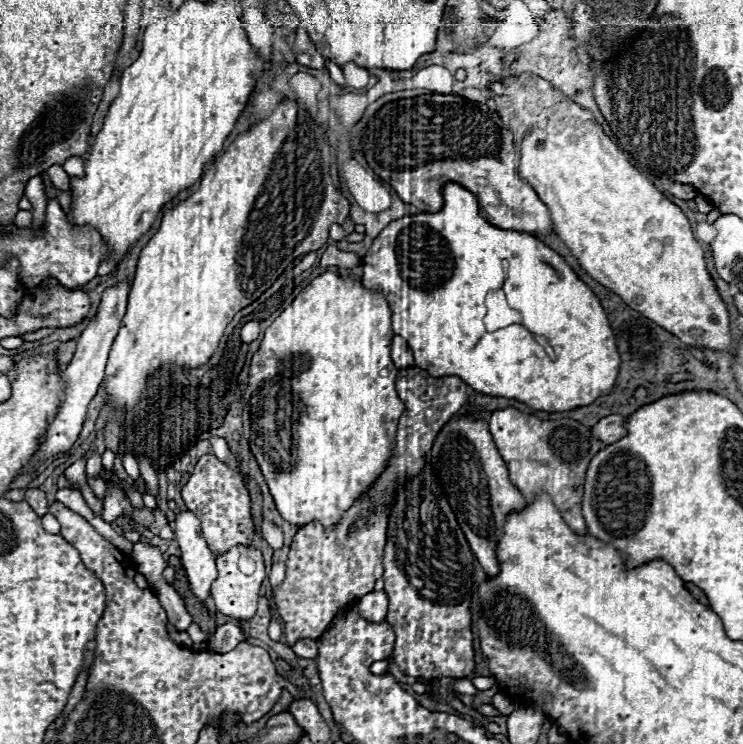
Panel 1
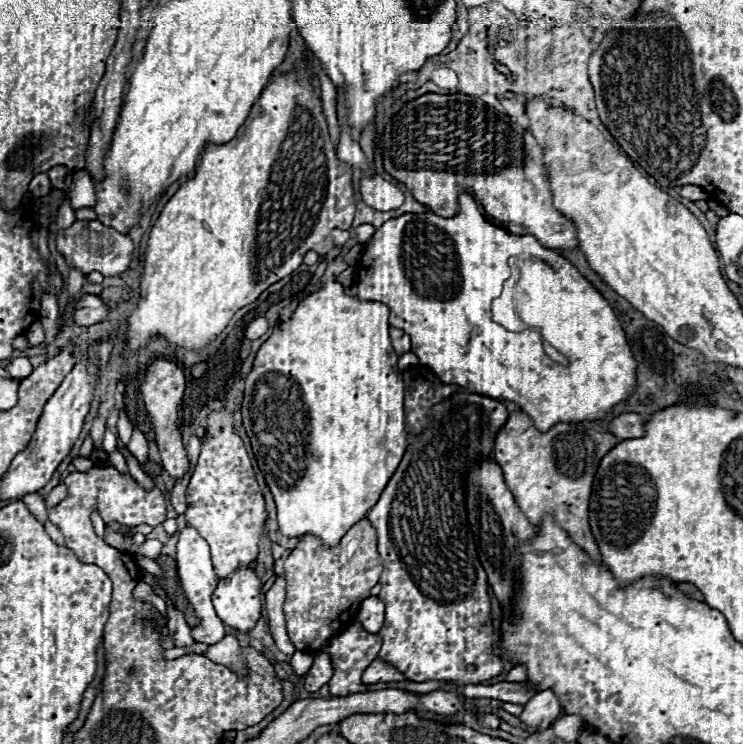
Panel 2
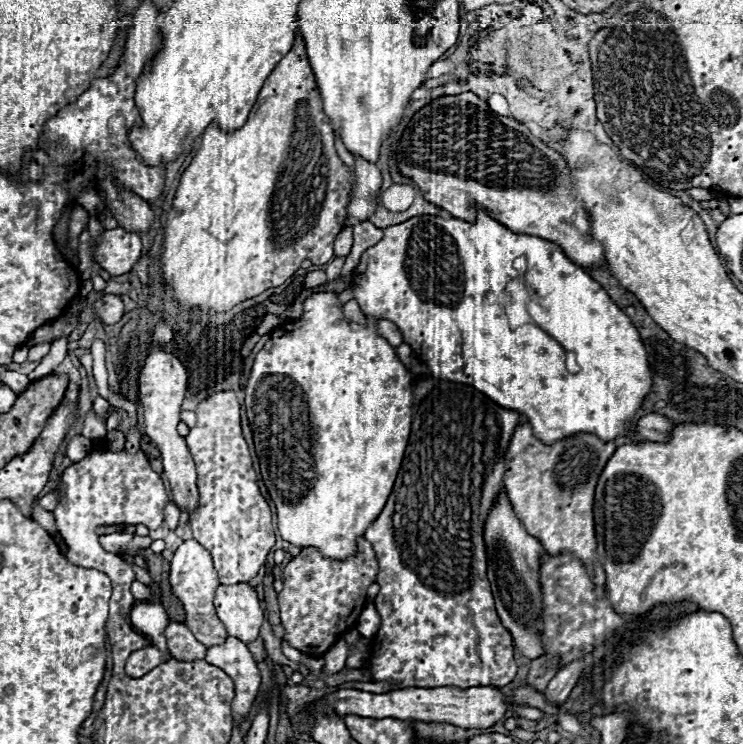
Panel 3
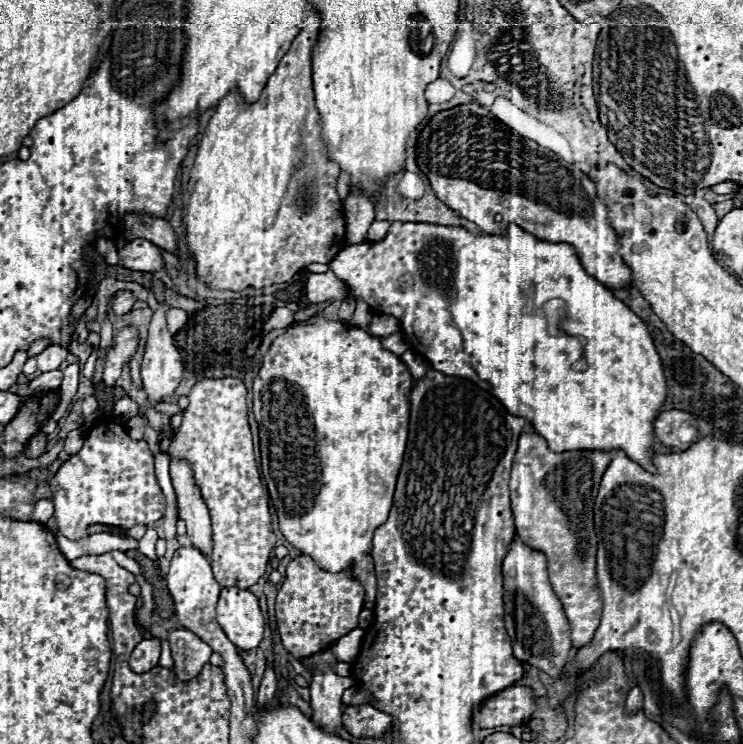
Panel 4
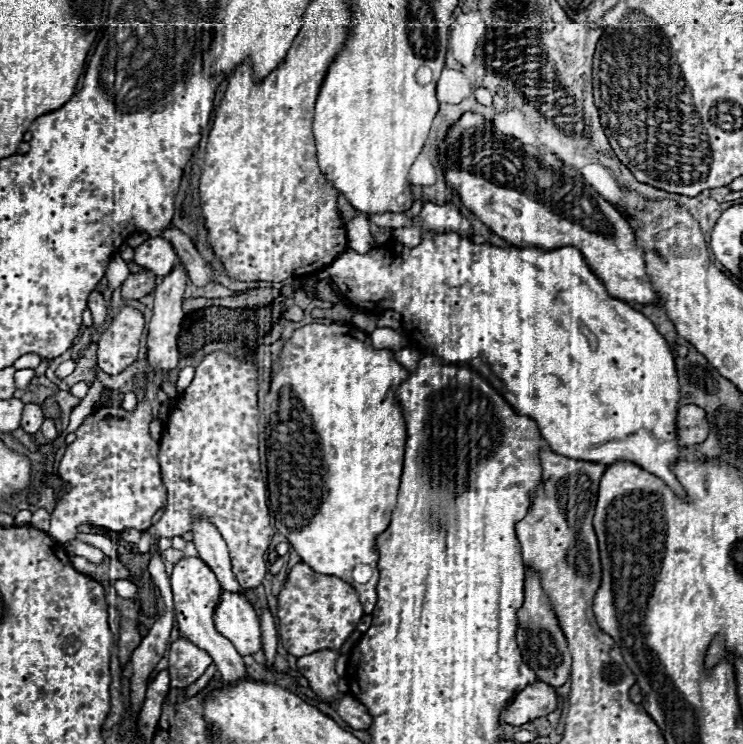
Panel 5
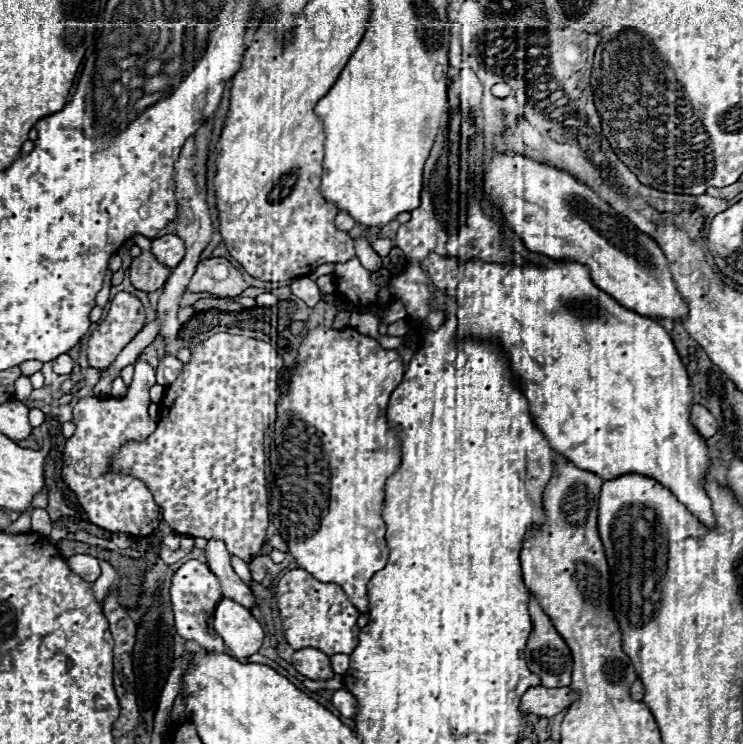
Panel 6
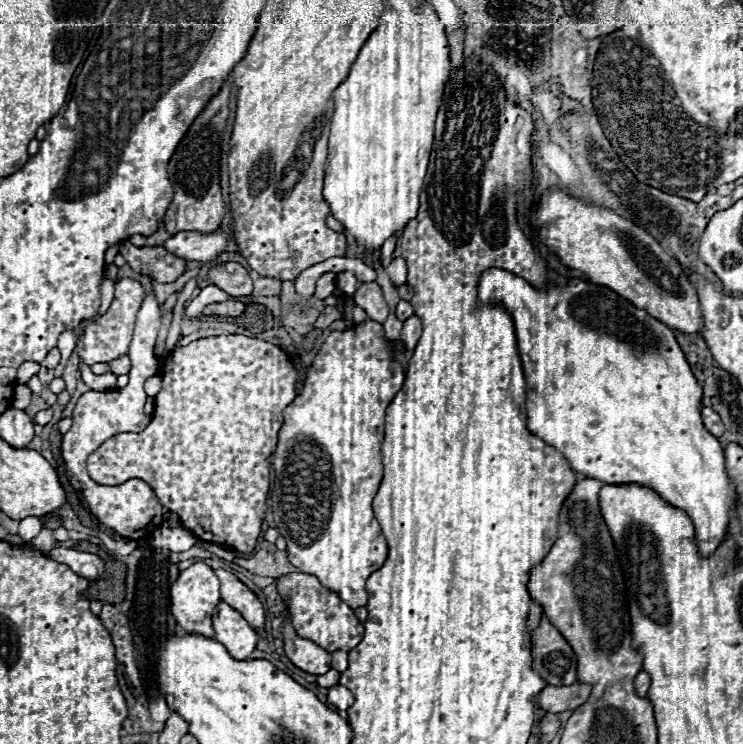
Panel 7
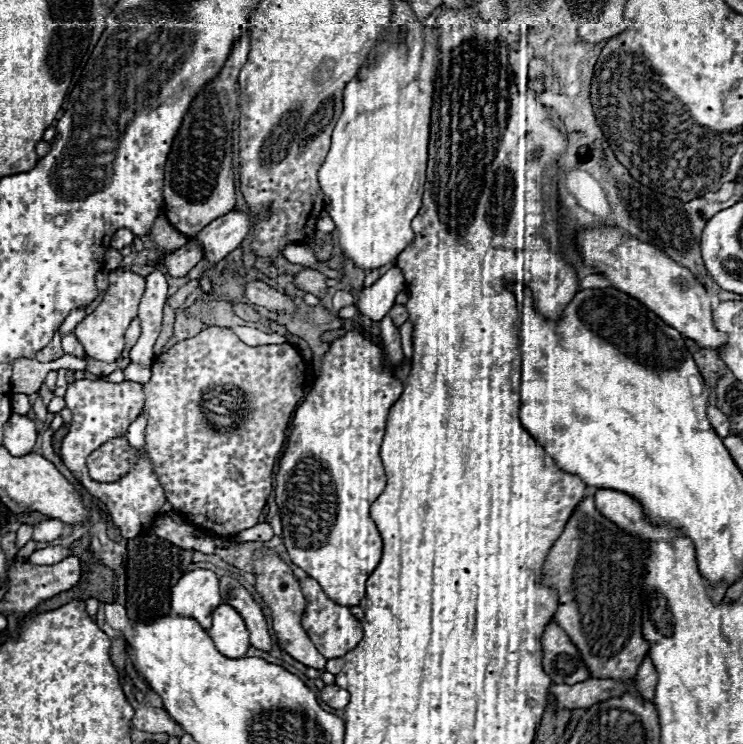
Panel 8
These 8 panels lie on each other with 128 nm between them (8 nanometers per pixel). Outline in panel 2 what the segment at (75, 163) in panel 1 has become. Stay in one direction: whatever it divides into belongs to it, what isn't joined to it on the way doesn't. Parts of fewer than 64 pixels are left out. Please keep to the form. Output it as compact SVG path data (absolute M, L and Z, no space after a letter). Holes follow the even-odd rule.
M80 170L74 174L74 184L70 188L70 202L74 210L80 208L90 208L96 204L96 194L94 194L94 182L92 176L88 176L86 170Z

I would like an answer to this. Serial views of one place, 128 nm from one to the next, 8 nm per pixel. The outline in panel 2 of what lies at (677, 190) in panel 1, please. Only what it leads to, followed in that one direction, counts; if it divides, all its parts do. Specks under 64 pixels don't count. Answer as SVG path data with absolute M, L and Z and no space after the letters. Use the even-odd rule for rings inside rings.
M682 186L682 192L680 192L680 196L682 198L688 198L688 200L692 200L692 202L696 202L696 200L706 200L708 198L708 194L700 188L700 186Z

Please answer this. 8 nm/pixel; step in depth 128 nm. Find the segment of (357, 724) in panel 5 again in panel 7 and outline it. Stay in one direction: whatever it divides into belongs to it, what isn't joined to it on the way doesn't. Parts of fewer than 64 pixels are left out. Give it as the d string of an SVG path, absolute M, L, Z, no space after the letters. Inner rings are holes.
M334 686L334 688L330 688L330 692L328 692L328 702L330 702L332 706L336 706L338 710L348 710L348 708L354 704L354 696L352 696L352 692L350 692L348 688L344 688L344 686Z

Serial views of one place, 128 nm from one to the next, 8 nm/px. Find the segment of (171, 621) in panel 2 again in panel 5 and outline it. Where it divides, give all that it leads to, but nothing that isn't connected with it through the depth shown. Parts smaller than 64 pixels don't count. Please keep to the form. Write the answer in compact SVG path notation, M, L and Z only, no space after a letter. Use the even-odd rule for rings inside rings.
M180 638L176 642L172 642L170 648L170 688L186 688L192 682L196 682L204 670L212 664L212 658L196 648L196 644L192 644L186 638Z

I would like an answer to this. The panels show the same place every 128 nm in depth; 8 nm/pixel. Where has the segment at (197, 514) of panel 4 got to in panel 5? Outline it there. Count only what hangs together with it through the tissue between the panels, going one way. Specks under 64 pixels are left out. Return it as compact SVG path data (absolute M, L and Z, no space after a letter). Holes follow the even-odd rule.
M198 520L198 522L194 522L192 534L194 534L194 544L196 544L200 558L212 568L222 590L242 594L244 590L240 588L240 584L232 572L228 548L226 548L226 542L220 536L220 532L206 520Z

